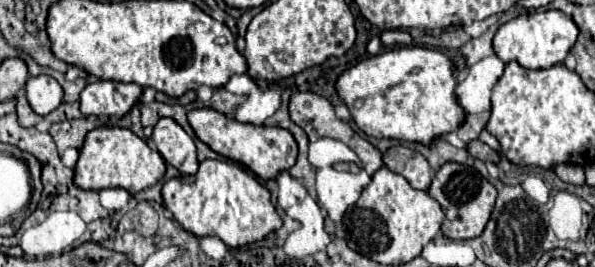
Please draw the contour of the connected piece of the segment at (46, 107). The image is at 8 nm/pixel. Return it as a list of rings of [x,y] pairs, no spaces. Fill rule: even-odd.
[[[49,75],[29,77],[25,89],[27,89],[27,101],[37,115],[45,117],[63,103],[61,85]]]

